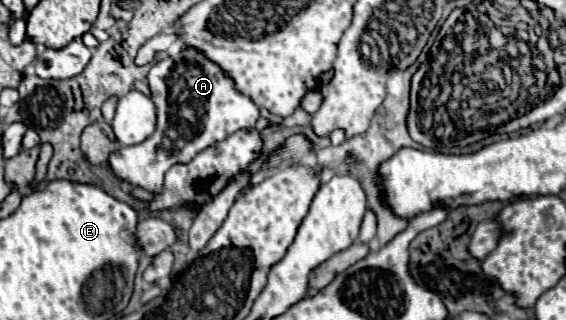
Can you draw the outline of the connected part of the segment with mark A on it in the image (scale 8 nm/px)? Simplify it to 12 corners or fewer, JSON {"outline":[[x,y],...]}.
{"outline":[[197,50],[149,72],[157,130],[109,156],[163,192],[165,172],[253,128],[259,108]]}

